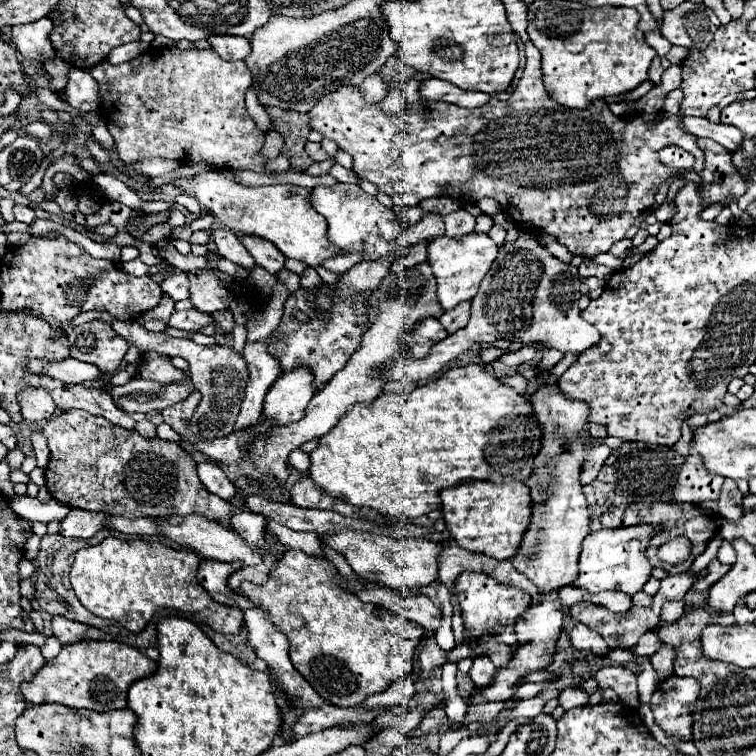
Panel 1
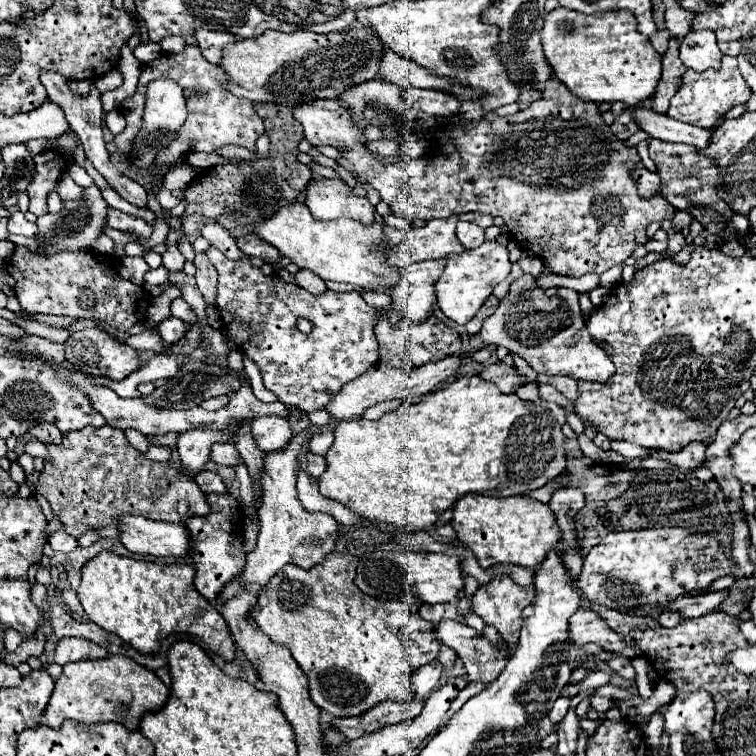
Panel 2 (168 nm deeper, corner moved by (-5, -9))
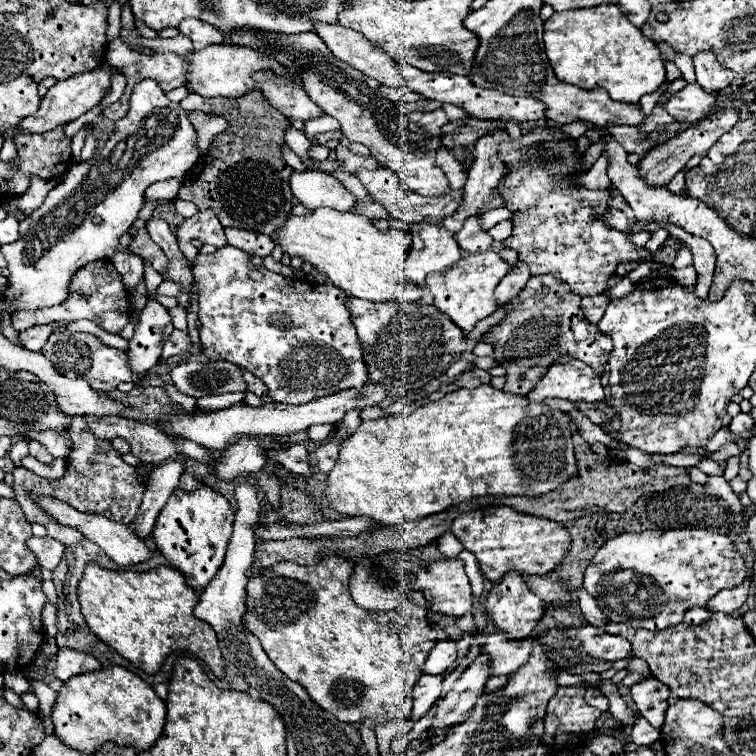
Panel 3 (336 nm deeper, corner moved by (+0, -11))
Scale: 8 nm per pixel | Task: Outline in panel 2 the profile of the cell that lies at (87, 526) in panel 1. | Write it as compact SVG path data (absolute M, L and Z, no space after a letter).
M57 530L55 534L51 534L49 544L55 552L73 552L79 546L77 538L71 538L65 530Z

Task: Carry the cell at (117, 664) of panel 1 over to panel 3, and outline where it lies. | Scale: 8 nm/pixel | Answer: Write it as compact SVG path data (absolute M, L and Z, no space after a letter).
M112 666L108 670L74 676L64 682L58 692L52 722L54 734L64 744L84 754L96 752L96 748L106 742L132 746L138 752L146 752L162 734L166 722L166 704L138 674L122 666Z

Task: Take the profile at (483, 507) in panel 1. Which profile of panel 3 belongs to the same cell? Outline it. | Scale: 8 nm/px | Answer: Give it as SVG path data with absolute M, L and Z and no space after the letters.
M492 506L460 514L450 530L464 544L464 548L478 558L480 570L490 582L502 580L502 576L510 570L544 576L556 570L556 566L570 552L570 534L562 524L512 512L508 506Z

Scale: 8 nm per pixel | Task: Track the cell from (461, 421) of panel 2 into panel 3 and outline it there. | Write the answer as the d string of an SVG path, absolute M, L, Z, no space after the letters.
M482 384L472 390L456 390L442 400L420 406L410 416L382 416L362 422L340 448L336 466L328 474L326 496L334 510L346 516L368 516L384 526L404 524L430 514L444 512L476 496L542 496L578 476L572 432L562 410L530 416L526 396L506 394Z

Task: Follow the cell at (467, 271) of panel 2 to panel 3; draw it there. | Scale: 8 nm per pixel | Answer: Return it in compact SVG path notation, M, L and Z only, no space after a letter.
M488 250L480 254L468 254L466 258L462 258L460 262L452 264L442 272L432 272L430 276L426 276L426 286L434 296L434 306L444 314L448 314L454 320L454 324L458 324L462 332L468 334L476 326L476 322L488 318L498 310L494 290L510 270L512 264L502 260L498 252Z

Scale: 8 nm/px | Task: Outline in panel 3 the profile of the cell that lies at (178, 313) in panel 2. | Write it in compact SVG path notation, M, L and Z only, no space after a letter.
M244 370L244 380L246 380L246 384L248 384L248 392L252 392L252 394L256 394L256 396L260 396L260 398L264 398L268 392L266 392L266 386L262 384L262 380L258 380L254 374L250 374L248 370Z

